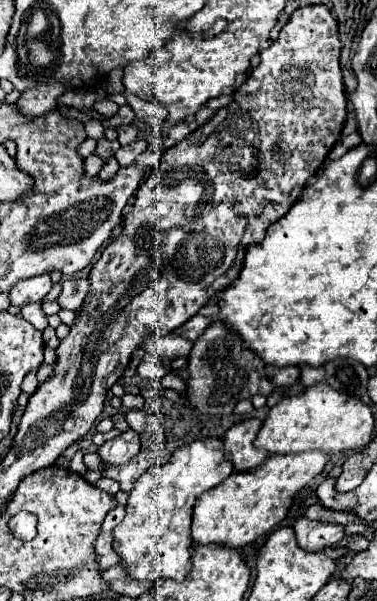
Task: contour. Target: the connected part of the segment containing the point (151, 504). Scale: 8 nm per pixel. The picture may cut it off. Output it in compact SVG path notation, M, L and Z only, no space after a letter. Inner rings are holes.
M249 418L231 426L225 432L223 442L219 438L201 438L181 446L167 462L149 468L135 482L127 500L127 514L113 530L113 548L121 556L121 566L125 572L129 572L131 578L141 582L149 580L155 584L169 578L181 582L189 574L189 528L195 500L209 488L221 484L233 472L233 468L235 472L247 472L257 468L269 456L265 450L253 446L259 428L261 422L257 418Z

